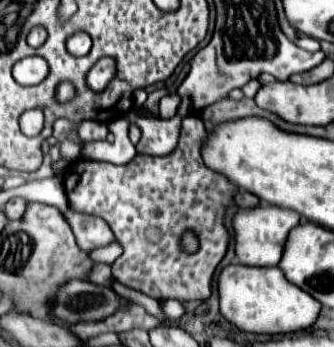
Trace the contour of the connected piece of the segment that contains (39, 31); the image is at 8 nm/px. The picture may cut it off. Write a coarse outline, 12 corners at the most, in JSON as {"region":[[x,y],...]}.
{"region":[[34,27],[28,33],[28,45],[40,47],[46,41],[46,29]]}

